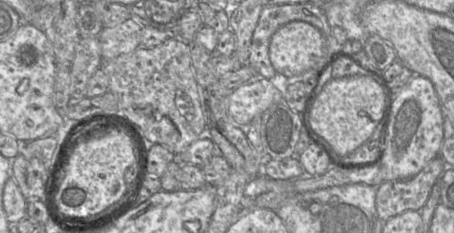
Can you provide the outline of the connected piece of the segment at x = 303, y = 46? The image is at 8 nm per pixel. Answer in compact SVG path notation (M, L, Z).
M292 21L280 27L271 37L269 59L278 74L292 77L309 69L320 70L328 59L328 40L313 25L303 21Z

